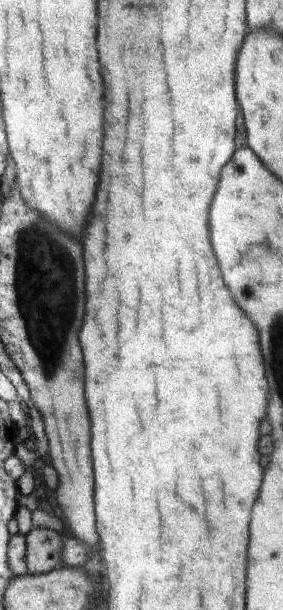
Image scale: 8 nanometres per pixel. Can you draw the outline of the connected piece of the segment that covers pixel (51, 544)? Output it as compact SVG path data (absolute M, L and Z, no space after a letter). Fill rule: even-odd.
M33 528L27 535L28 565L32 575L49 574L66 566L63 534L51 528Z

